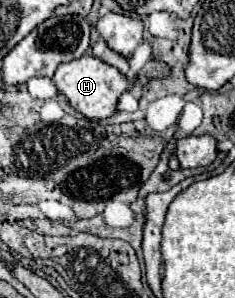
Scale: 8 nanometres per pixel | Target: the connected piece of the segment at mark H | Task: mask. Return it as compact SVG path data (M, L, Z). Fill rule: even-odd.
M83 54L81 58L61 64L55 70L53 76L53 84L57 86L59 94L63 94L67 98L67 102L71 104L73 110L77 110L79 114L83 114L89 120L105 120L109 116L113 116L117 112L117 100L119 96L131 88L133 84L113 66L101 62L99 58L93 58L91 54Z

